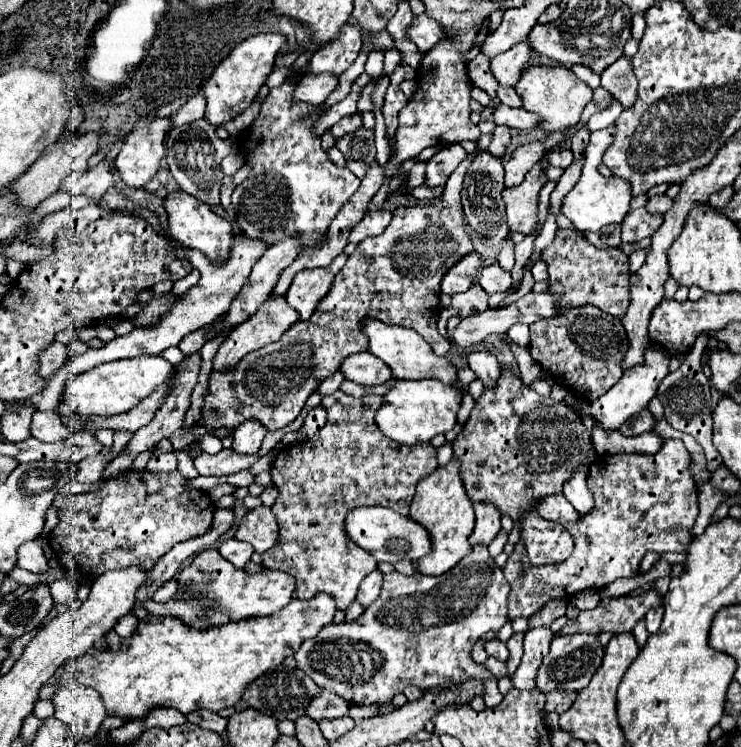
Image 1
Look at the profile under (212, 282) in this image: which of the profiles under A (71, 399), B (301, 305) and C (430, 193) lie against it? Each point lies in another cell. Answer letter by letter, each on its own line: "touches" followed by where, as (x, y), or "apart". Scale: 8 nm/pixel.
A: touches (100, 365)
B: apart
C: apart

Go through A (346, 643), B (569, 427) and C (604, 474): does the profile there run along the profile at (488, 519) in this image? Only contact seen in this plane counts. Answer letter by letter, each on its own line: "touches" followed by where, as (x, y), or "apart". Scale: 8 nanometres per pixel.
A: touches (479, 543)
B: touches (491, 503)
C: apart

